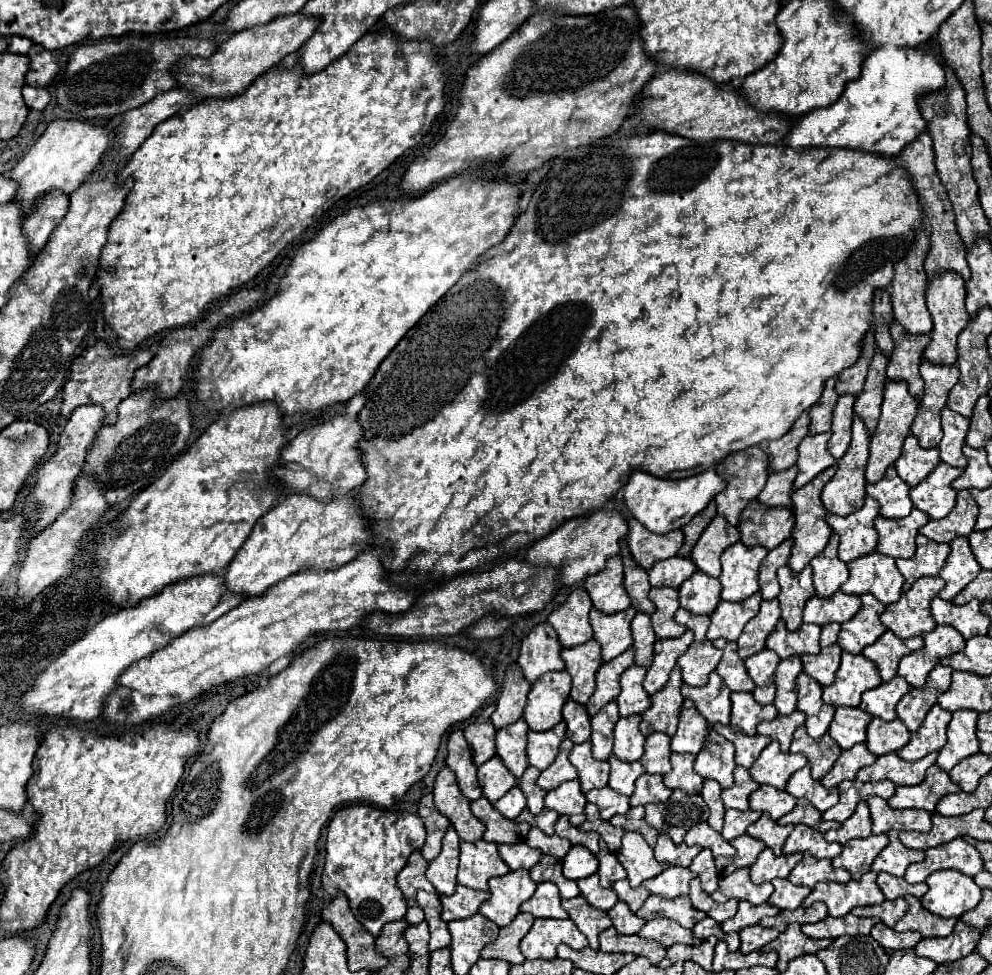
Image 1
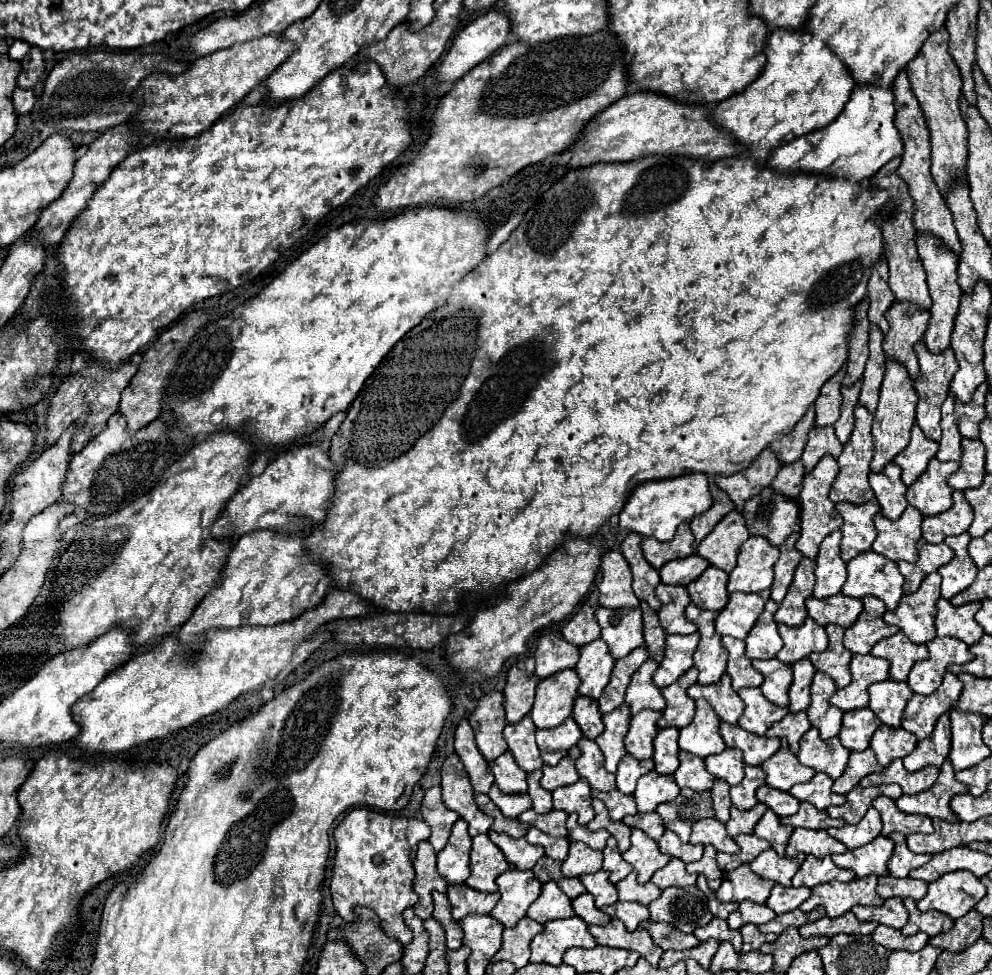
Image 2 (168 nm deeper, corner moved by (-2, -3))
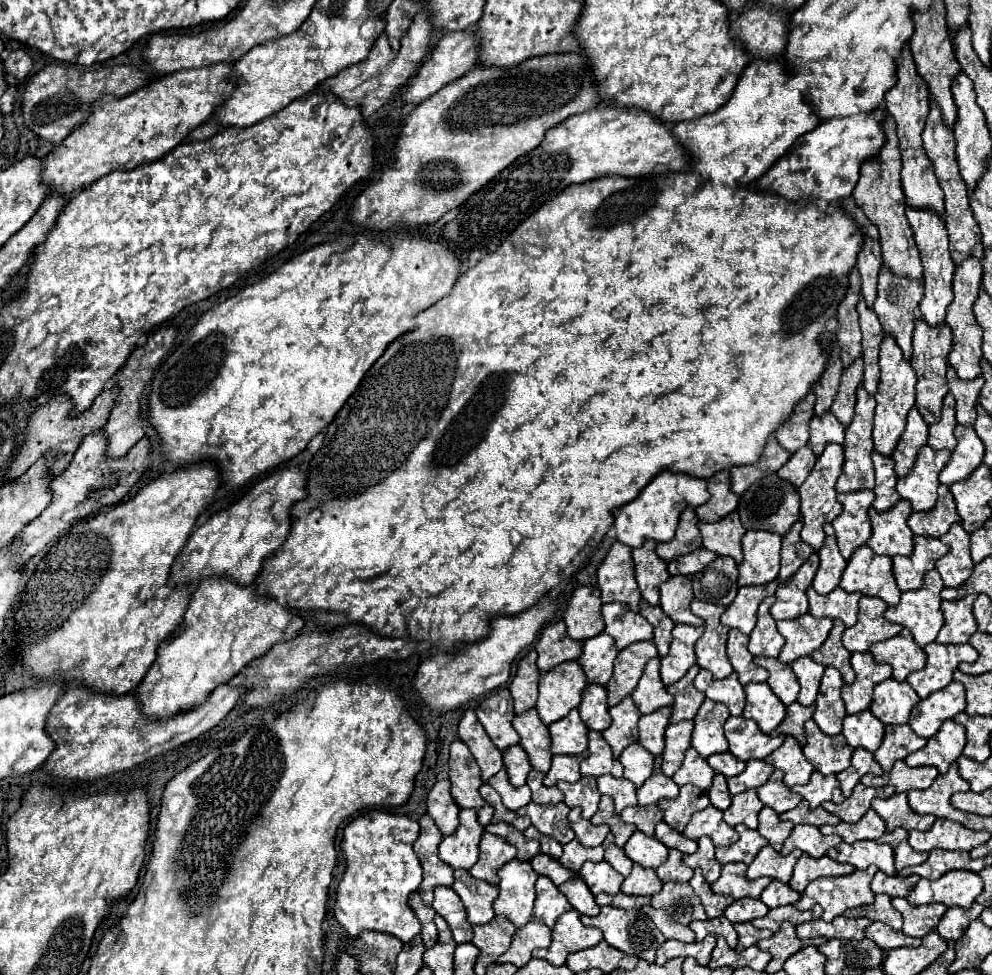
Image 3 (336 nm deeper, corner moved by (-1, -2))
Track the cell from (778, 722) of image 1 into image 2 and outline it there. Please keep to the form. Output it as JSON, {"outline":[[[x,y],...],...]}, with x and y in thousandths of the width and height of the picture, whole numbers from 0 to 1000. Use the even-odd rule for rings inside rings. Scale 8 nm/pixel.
{"outline":[[[800,730],[800,732],[794,732],[792,736],[788,736],[786,741],[778,743],[772,751],[774,757],[782,755],[782,757],[792,757],[794,759],[794,765],[798,767],[798,771],[802,773],[804,771],[804,761],[808,757],[810,751],[817,749],[817,741],[815,741],[815,734],[813,730]]]}

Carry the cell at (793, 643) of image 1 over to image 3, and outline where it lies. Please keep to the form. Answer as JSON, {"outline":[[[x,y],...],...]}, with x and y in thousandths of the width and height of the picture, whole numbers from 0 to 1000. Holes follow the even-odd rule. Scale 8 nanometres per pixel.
{"outline":[[[816,629],[797,637],[783,637],[783,645],[791,655],[783,676],[787,680],[799,680],[805,674],[818,672],[834,655],[838,641],[838,635],[820,635]]]}

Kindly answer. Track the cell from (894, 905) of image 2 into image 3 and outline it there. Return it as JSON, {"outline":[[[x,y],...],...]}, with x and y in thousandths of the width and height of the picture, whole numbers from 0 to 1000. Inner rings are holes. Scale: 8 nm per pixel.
{"outline":[[[884,918],[882,926],[854,932],[850,938],[852,941],[874,941],[878,945],[890,945],[890,947],[898,949],[900,953],[908,953],[908,947],[910,947],[906,934],[902,934],[902,930],[898,928],[898,920],[894,920],[894,918]]]}

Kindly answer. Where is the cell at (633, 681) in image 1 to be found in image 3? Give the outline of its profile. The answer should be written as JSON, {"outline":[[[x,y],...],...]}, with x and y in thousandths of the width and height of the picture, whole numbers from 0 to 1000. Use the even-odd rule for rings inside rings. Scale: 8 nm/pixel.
{"outline":[[[660,674],[652,680],[650,690],[644,696],[636,715],[646,731],[656,731],[668,723],[678,723],[678,715],[672,711],[670,703],[666,701],[666,694],[664,694],[664,674]]]}

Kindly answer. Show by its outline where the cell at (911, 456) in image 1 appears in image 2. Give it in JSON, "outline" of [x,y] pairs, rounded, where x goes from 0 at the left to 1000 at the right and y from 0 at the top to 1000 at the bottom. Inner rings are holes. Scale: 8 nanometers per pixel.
{"outline":[[[925,435],[919,437],[919,451],[917,455],[901,470],[901,474],[909,480],[909,494],[917,498],[935,478],[935,474],[946,464],[946,453],[931,447]]]}

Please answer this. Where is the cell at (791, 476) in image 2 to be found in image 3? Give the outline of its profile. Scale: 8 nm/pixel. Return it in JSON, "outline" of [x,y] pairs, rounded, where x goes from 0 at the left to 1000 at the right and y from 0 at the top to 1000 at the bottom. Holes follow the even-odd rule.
{"outline":[[[809,458],[809,463],[803,463],[795,469],[795,473],[783,483],[783,487],[805,502],[807,495],[814,491],[818,479],[822,477],[822,473],[824,469],[820,467],[820,463],[816,458]]]}

